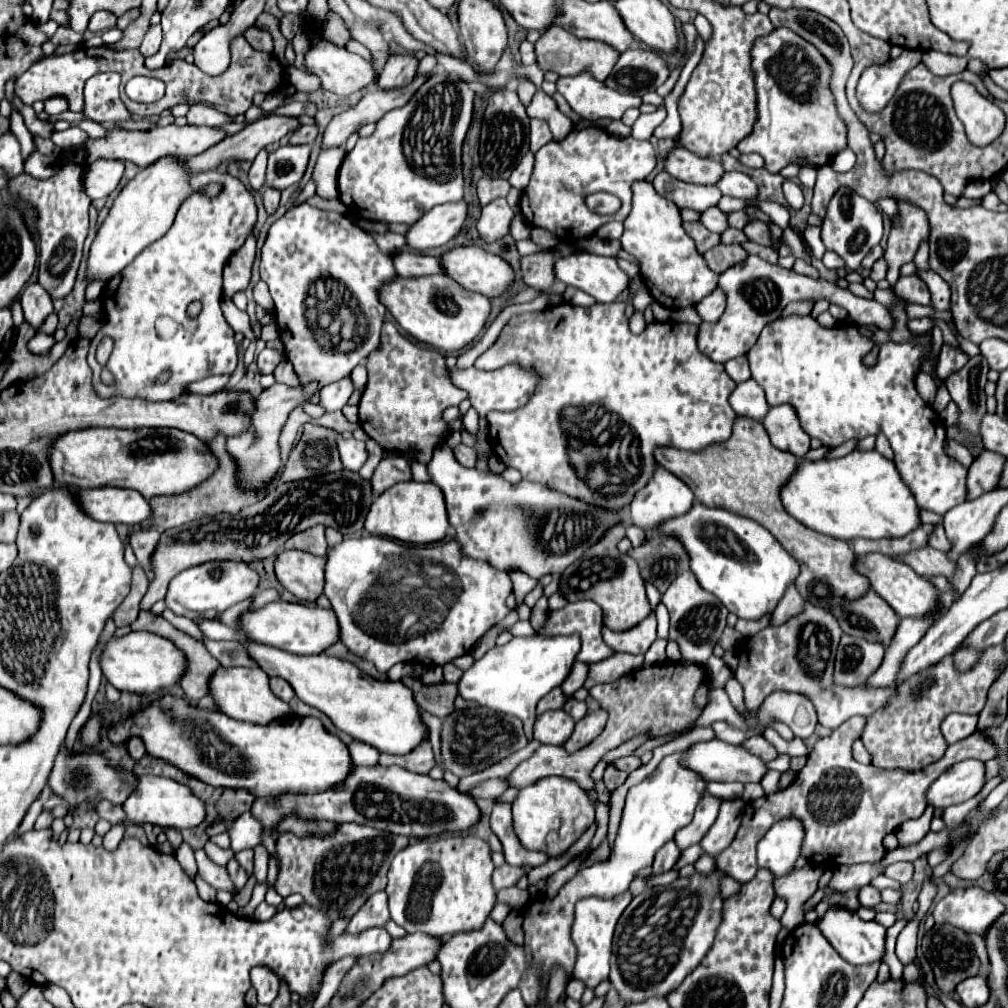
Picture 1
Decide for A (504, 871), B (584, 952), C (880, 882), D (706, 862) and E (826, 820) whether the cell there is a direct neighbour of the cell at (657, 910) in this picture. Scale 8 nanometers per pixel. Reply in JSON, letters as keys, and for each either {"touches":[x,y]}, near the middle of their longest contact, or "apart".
{"A":"apart","B":{"touches":[612,938]},"C":"apart","D":{"touches":[706,873]},"E":{"touches":[720,870]}}

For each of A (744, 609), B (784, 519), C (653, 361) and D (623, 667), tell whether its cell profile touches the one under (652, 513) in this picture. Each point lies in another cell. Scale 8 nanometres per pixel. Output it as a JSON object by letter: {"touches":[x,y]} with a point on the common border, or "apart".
{"A":{"touches":[676,517]},"B":{"touches":[680,479]},"C":{"touches":[643,487]},"D":"apart"}

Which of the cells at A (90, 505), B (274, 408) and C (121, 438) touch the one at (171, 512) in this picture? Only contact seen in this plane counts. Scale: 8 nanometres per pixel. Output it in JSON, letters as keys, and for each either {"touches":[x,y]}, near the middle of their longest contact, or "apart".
{"A":{"touches":[151,512]},"B":{"touches":[238,472]},"C":{"touches":[200,482]}}

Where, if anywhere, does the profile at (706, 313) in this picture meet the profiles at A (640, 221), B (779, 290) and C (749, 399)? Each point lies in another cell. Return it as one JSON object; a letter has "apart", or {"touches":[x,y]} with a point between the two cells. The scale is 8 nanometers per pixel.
{"A":{"touches":[705,297]},"B":{"touches":[724,307]},"C":"apart"}

